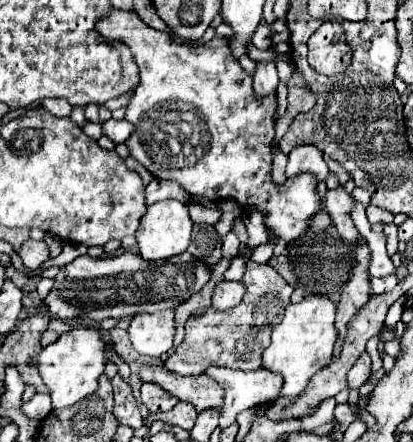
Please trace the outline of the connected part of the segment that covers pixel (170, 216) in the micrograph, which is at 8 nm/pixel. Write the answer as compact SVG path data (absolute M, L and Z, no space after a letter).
M178 200L156 202L156 204L148 206L148 210L142 216L142 222L136 230L138 254L144 260L164 260L164 258L182 254L190 244L190 232L192 232L192 218L188 214L186 204L182 204Z

